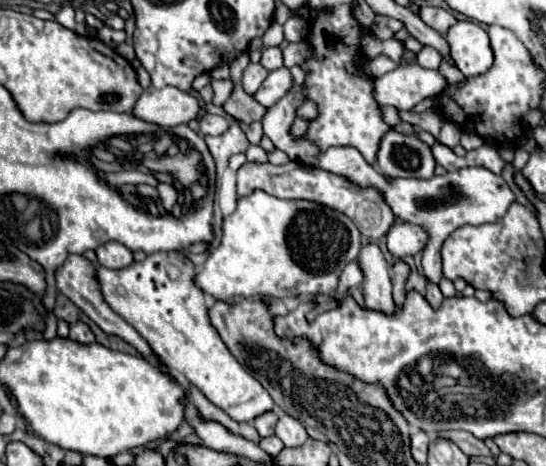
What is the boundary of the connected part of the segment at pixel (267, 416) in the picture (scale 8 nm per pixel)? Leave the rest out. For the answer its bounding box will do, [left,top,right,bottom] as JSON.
[253,410,279,436]

